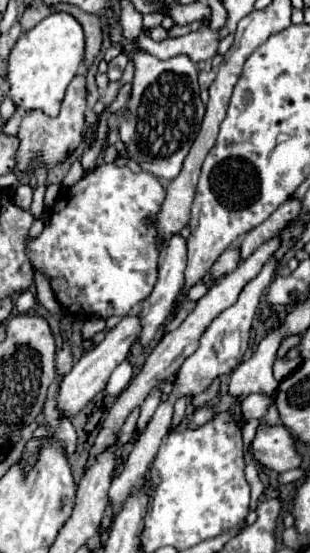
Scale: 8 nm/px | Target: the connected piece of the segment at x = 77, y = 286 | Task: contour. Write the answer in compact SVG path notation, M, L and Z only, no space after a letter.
M103 163L85 173L79 183L65 189L53 205L51 217L37 239L27 241L27 255L35 269L43 271L53 287L57 301L77 317L99 315L103 319L111 315L127 315L129 309L149 297L157 281L157 259L161 243L157 231L149 221L165 199L165 189L159 179L147 171L133 173L129 167L117 167L115 163Z

